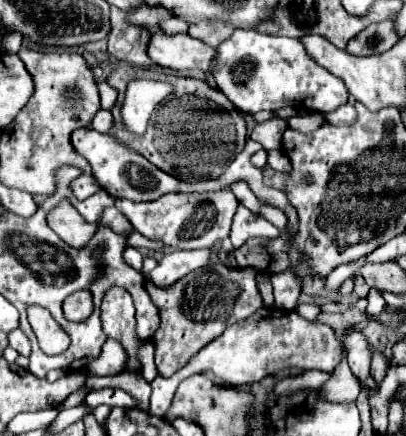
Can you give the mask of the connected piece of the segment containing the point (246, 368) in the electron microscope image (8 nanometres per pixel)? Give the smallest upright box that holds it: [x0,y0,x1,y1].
[149,307,343,417]

